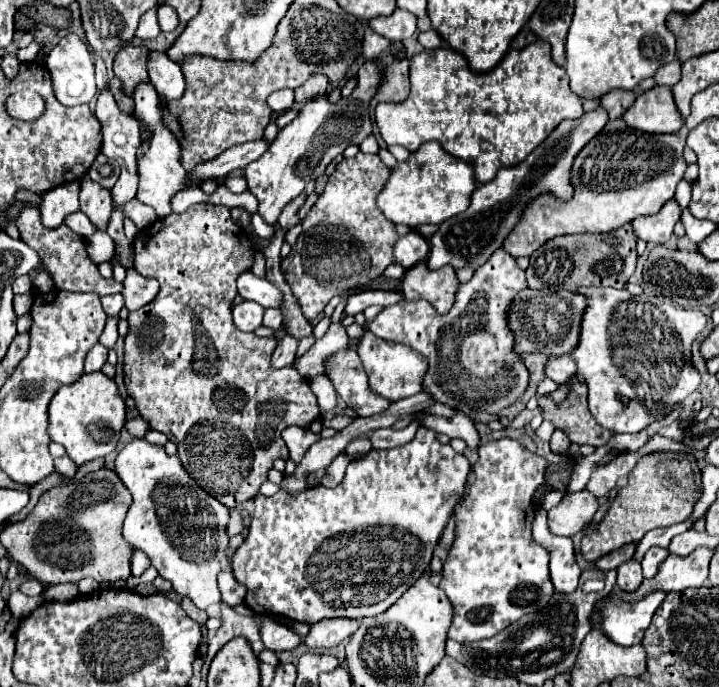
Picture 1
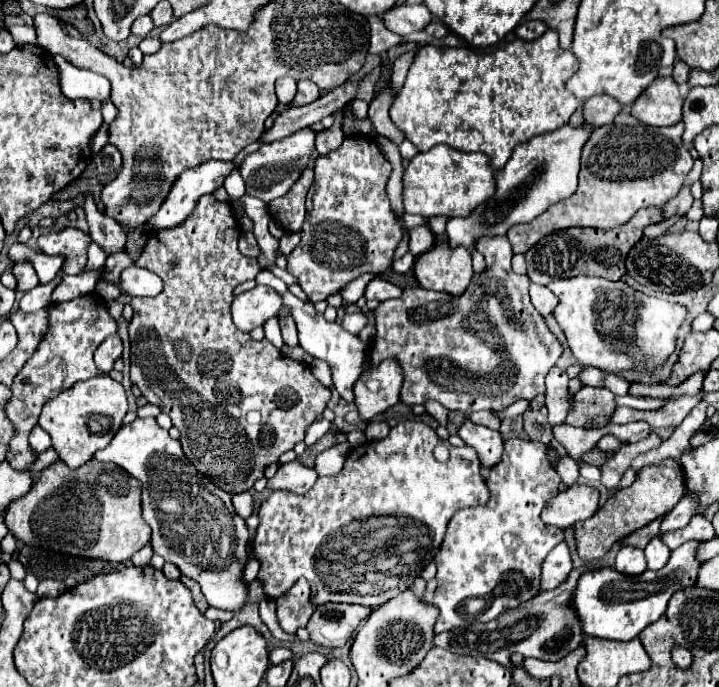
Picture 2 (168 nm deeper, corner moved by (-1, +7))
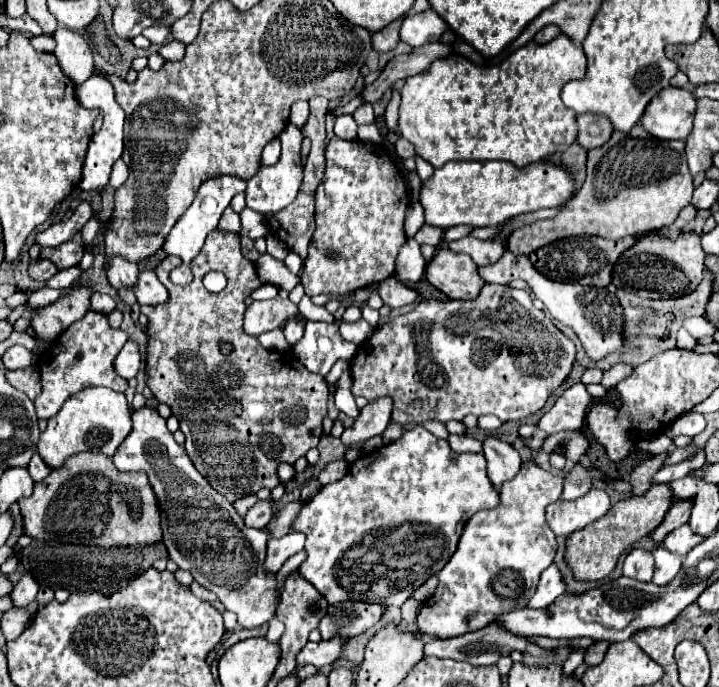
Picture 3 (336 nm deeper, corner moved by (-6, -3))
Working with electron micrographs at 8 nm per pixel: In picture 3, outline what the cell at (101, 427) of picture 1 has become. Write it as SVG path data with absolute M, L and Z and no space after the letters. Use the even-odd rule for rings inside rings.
M84 388L76 396L68 398L52 420L48 420L48 428L42 432L38 440L38 454L50 468L58 468L64 464L68 456L80 452L100 452L112 456L122 440L130 434L130 406L124 394L118 394L108 388Z

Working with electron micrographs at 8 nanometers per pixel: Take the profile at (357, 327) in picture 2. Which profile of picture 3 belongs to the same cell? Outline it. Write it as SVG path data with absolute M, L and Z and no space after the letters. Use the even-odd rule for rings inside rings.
M360 318L360 320L354 322L354 324L346 324L346 322L340 324L340 334L342 334L342 338L354 342L356 346L364 344L364 342L368 340L368 336L372 336L372 332L374 332L374 328L372 328L364 318Z

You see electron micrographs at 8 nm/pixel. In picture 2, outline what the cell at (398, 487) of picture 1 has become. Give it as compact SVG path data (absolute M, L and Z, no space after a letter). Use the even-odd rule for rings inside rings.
M403 420L395 428L391 428L387 438L355 446L349 452L343 470L337 476L319 478L307 494L293 494L289 490L273 492L261 504L259 510L261 524L253 540L253 556L261 560L259 580L263 580L265 584L265 594L269 598L277 598L279 594L283 594L283 590L289 590L301 576L305 576L307 582L311 584L313 604L351 602L375 608L395 598L397 594L405 592L413 584L413 580L421 574L423 566L431 560L435 548L441 546L447 522L453 518L453 514L461 508L485 504L489 500L489 490L485 478L481 476L481 460L477 452L471 446L455 448L447 444L449 448L447 462L437 462L433 450L441 442L443 440L431 426L419 420ZM405 530L407 536L401 538ZM395 548L403 550L403 554L395 554ZM335 554L351 554L351 556L341 562L335 562ZM361 554L375 554L375 556L363 562L359 560Z

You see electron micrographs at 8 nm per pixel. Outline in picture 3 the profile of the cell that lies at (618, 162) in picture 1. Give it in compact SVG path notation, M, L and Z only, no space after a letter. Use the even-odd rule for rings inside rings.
M636 124L632 132L614 132L606 144L602 144L600 148L588 150L586 182L580 188L580 192L558 212L558 216L552 220L526 224L514 230L508 238L506 248L512 254L528 256L536 248L546 246L548 242L568 238L568 236L600 236L608 240L620 240L626 236L636 236L646 230L670 226L678 218L678 212L690 204L690 198L694 192L692 180L694 178L688 170L688 162L684 154L684 140L658 140L652 134L648 134L640 124Z

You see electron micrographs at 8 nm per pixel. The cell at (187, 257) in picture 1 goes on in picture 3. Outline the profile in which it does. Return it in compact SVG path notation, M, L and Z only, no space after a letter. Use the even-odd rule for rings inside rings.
M214 228L214 230L208 234L208 240L206 240L204 248L202 248L200 254L190 262L194 280L192 280L188 286L174 286L174 284L168 280L168 272L170 272L172 268L180 266L180 262L182 262L182 260L180 260L178 256L166 256L164 260L160 260L160 264L156 266L154 272L156 272L156 276L162 280L162 284L166 286L170 298L168 298L164 304L158 304L158 306L142 306L142 308L140 308L140 312L148 316L148 326L146 326L146 338L148 338L148 342L146 342L146 386L152 390L154 398L156 398L158 402L170 406L172 414L178 418L180 430L186 434L186 444L184 444L184 448L186 448L186 452L188 452L192 464L196 466L196 470L198 470L198 472L210 482L210 486L216 488L216 492L220 492L228 502L236 502L238 498L244 498L244 496L248 496L248 494L256 494L260 488L272 490L274 486L278 486L280 480L278 480L278 476L276 476L276 466L278 466L280 462L294 464L294 462L296 462L300 456L304 456L310 448L316 448L316 446L318 446L318 442L320 442L320 438L322 438L322 420L324 420L326 414L328 414L328 396L330 396L330 388L326 386L324 376L316 376L316 374L308 372L308 370L304 368L304 364L300 364L300 362L296 360L296 356L294 356L292 352L272 352L272 350L266 350L266 348L260 346L260 342L258 342L256 338L244 334L244 330L242 330L242 318L244 318L244 310L246 310L244 300L246 300L256 288L260 288L262 282L260 282L260 278L256 276L256 266L254 266L250 260L246 260L246 258L242 256L238 234L234 234L234 232L222 232L222 230L218 230L218 228ZM210 270L218 270L218 272L222 272L222 274L228 278L226 288L224 288L222 292L218 292L218 294L208 292L208 290L202 286L202 276L204 276L206 272L210 272ZM222 342L230 342L230 346L232 346L232 352L230 352L228 356L220 350L220 344L222 344Z

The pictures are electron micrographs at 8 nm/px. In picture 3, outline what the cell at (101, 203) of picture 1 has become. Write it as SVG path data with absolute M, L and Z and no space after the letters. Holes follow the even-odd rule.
M114 256L110 262L108 262L108 282L120 290L124 286L132 288L136 284L136 278L138 278L138 266L132 264L130 260L124 260L122 256Z

